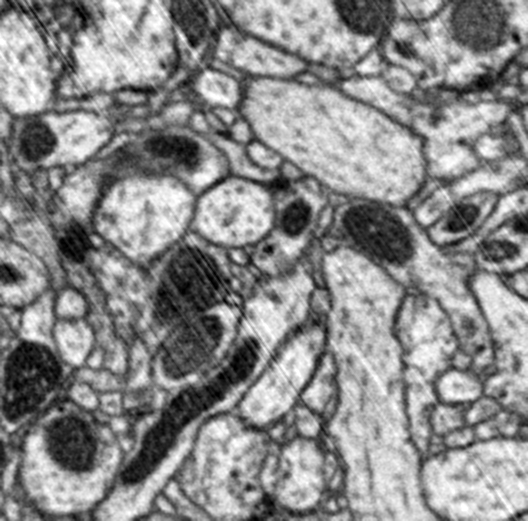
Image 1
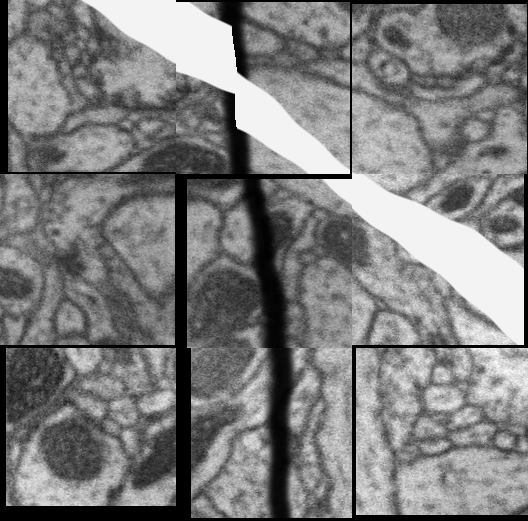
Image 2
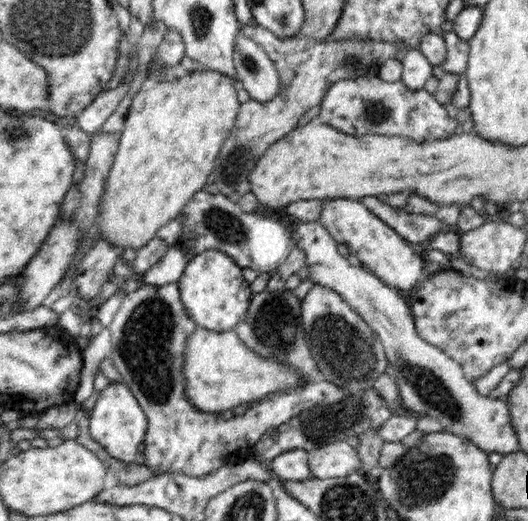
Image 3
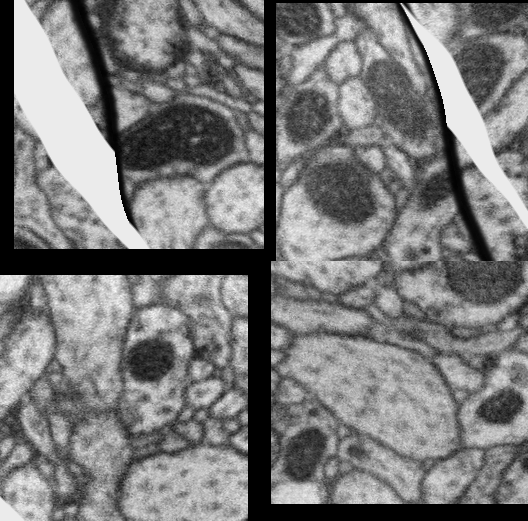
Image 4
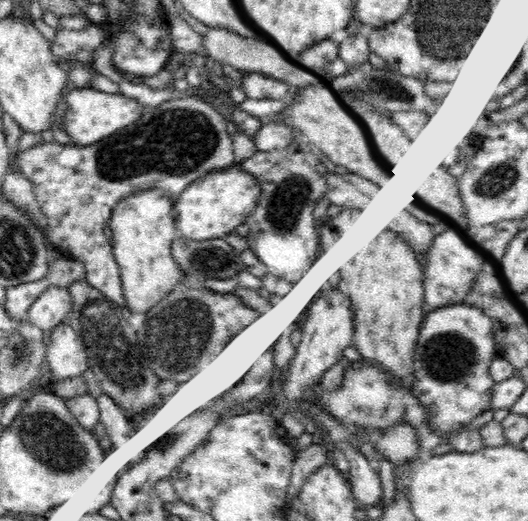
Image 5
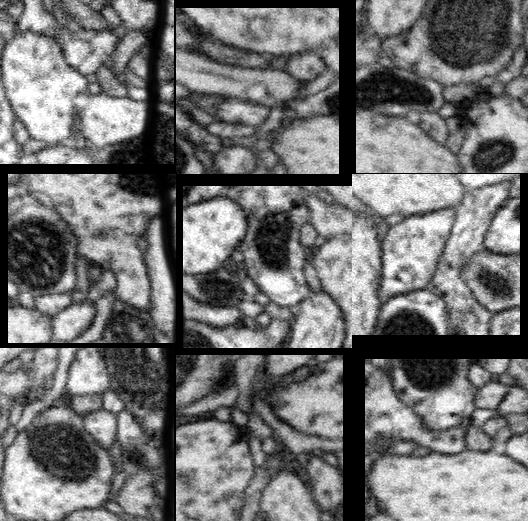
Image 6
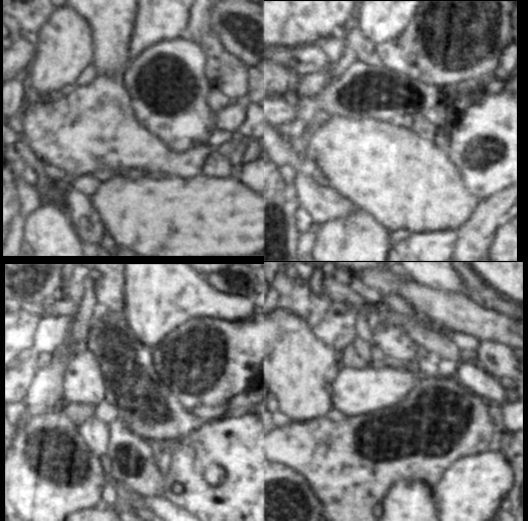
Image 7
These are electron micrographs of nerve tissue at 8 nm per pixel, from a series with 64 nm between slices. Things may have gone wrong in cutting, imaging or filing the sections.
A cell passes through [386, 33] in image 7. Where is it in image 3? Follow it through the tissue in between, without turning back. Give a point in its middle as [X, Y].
[10, 80]

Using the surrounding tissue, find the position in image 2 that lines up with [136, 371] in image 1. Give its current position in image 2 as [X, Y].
[150, 376]

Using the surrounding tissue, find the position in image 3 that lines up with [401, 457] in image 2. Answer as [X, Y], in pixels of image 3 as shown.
[469, 124]

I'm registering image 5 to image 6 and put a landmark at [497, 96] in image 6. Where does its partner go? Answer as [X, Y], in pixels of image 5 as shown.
[505, 116]

